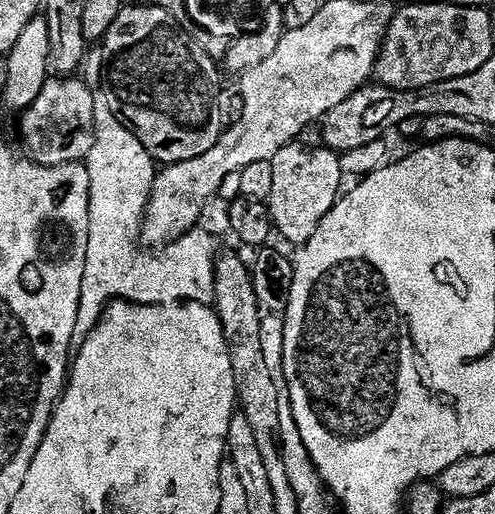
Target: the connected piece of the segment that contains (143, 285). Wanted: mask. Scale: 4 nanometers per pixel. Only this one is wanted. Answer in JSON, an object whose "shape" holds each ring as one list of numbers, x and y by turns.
{"shape":[[99,97,95,100,95,144,85,160,87,172,89,173,89,249,85,257,85,277,81,277,81,301,77,309,77,325,75,326,75,338,82,341,87,338,87,334,94,329,99,318,102,317,108,303,112,301,126,301,128,303,144,303,150,307,156,305,170,305,172,303,206,303,208,305,215,302,215,261,217,258,217,250,215,251,215,239,209,232,204,229,196,229,182,235,180,239,176,239,166,245,160,246,155,251,143,251,143,247,139,244,139,239,144,238,143,234,143,214,147,212,147,202,151,196,151,190,155,184,157,174,157,164,152,159,151,154,145,149,145,145,141,145,141,141,135,136,122,119,115,114,115,110,109,105,106,97]]}

